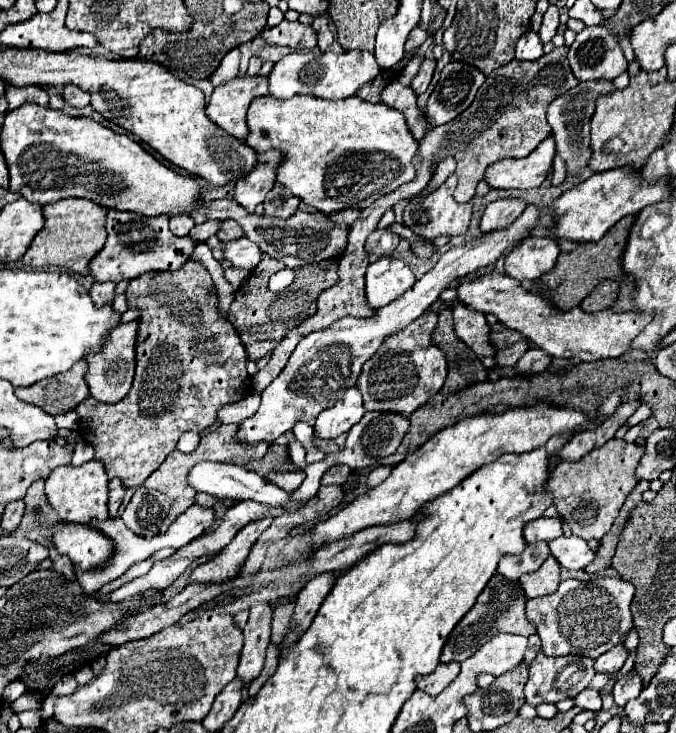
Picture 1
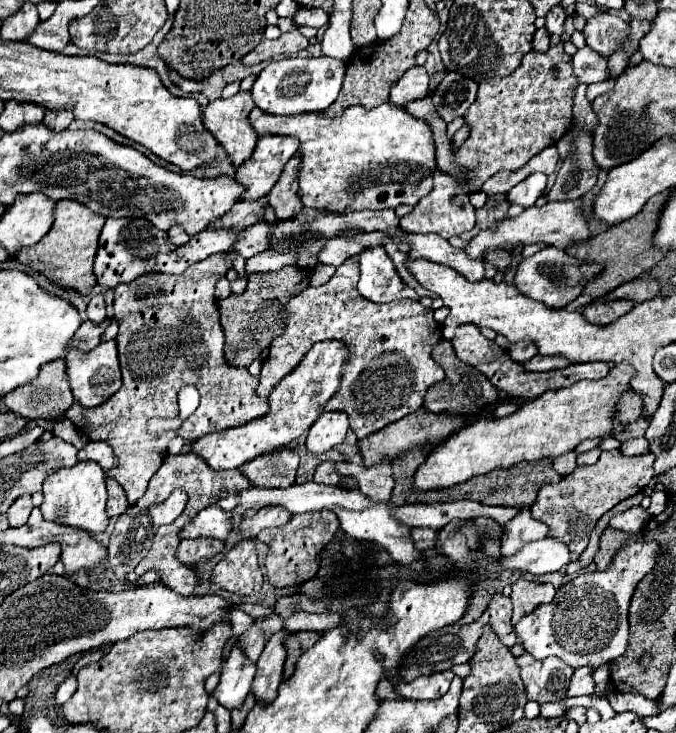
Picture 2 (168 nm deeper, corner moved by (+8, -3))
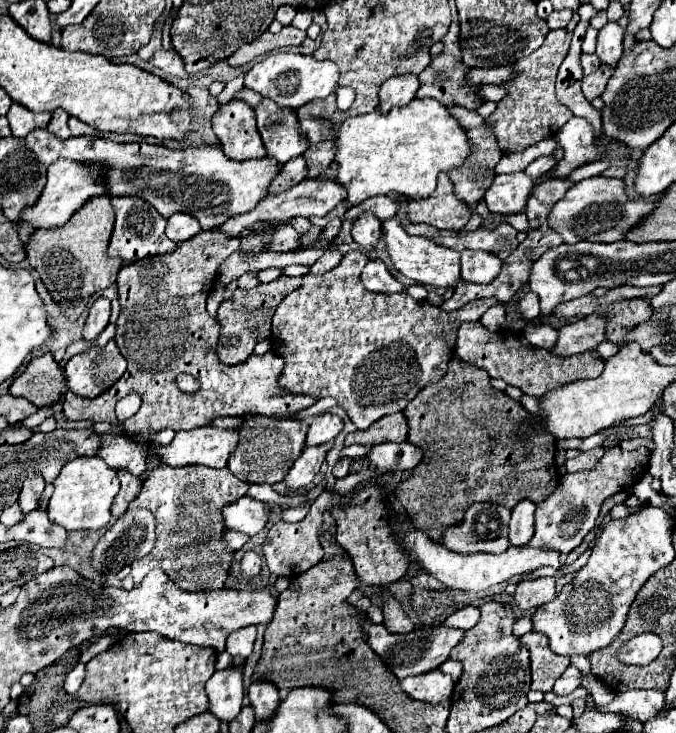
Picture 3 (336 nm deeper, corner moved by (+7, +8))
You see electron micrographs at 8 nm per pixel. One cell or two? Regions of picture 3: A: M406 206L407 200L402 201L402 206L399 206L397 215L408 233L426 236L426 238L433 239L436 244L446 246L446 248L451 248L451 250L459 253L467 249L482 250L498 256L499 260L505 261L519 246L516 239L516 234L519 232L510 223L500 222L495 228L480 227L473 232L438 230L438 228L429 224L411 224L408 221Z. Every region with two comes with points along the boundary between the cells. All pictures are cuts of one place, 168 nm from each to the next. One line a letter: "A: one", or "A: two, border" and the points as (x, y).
A: one

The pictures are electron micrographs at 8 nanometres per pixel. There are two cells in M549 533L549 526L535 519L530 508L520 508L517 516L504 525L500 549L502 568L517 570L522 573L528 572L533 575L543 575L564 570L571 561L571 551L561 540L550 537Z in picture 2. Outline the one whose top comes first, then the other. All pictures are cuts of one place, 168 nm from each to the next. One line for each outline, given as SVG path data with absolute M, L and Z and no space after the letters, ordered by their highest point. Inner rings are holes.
M520 508L517 516L504 525L500 549L502 558L517 554L527 543L544 539L549 533L549 526L535 519L530 508Z
M547 536L527 543L517 554L502 558L500 564L507 570L543 575L564 570L570 561L569 547L561 540Z

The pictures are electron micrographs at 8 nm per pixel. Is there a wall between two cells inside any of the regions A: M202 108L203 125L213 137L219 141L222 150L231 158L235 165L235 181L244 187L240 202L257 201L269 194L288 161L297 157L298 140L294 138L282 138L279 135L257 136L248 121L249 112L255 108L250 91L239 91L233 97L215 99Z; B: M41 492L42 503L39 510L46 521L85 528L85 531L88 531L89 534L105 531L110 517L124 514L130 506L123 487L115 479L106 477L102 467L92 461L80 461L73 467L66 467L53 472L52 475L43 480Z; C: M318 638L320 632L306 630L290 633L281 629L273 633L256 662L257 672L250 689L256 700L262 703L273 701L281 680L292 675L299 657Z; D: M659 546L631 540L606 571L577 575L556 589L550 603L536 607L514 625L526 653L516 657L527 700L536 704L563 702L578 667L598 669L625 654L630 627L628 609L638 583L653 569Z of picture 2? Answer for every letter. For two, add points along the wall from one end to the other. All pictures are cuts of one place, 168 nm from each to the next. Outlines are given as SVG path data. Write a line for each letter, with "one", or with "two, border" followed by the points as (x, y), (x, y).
A: two, border (258, 136), (251, 154), (236, 168)
B: two, border (106, 477), (107, 498), (104, 511), (109, 518)
C: two, border (290, 633), (284, 640), (283, 678)
D: two, border (526, 652), (538, 659), (552, 655), (557, 656), (574, 669)

